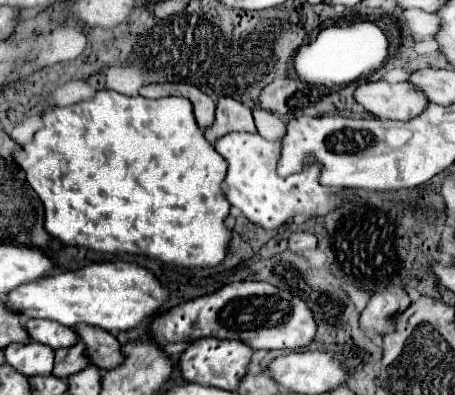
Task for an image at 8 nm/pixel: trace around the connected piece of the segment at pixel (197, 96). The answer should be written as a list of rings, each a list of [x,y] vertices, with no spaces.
[[[183,82],[181,84],[149,84],[149,86],[143,86],[139,90],[139,94],[145,96],[145,98],[183,96],[183,98],[191,100],[193,114],[195,114],[201,130],[211,126],[213,120],[215,120],[215,102],[209,96],[205,96],[201,90],[197,90],[195,86],[189,86],[189,84],[183,84]]]

